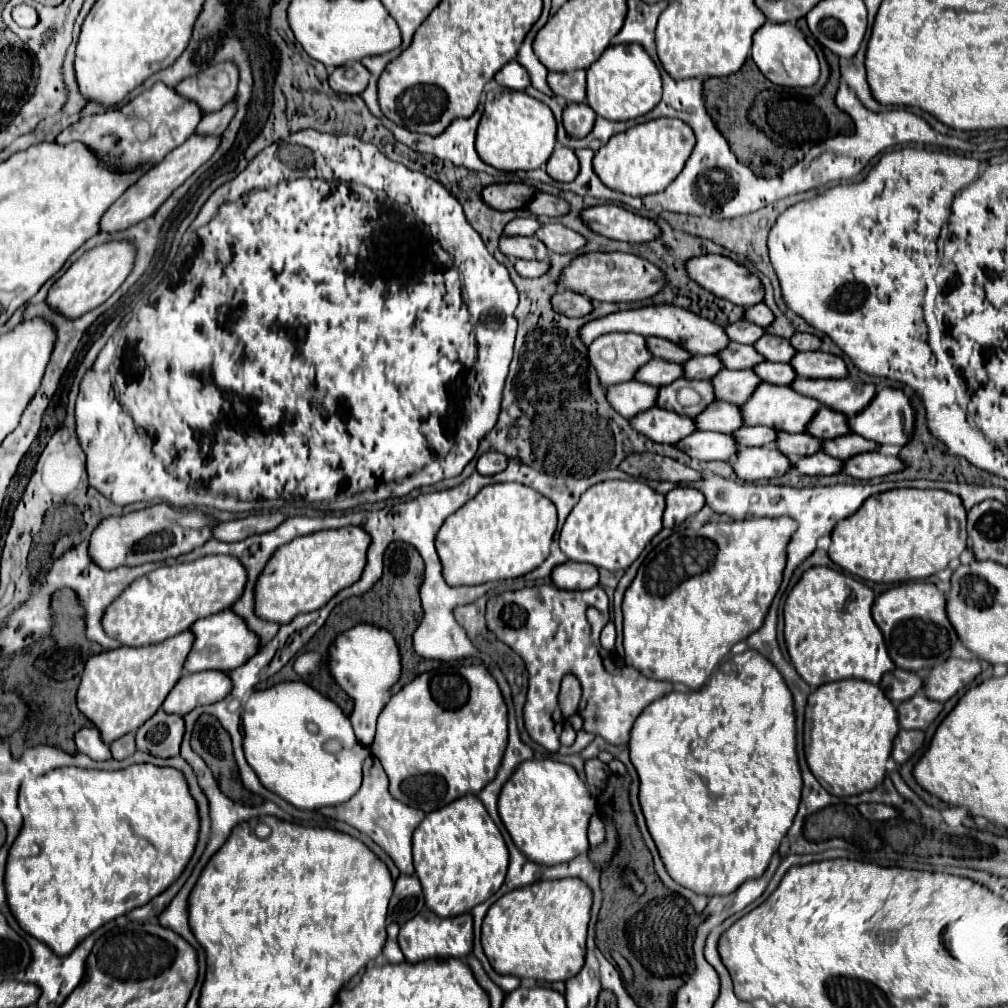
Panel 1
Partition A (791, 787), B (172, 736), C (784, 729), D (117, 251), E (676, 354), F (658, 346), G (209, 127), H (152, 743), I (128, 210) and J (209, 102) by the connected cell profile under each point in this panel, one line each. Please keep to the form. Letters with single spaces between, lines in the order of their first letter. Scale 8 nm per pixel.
A C
B H
D
E F
G
I
J

